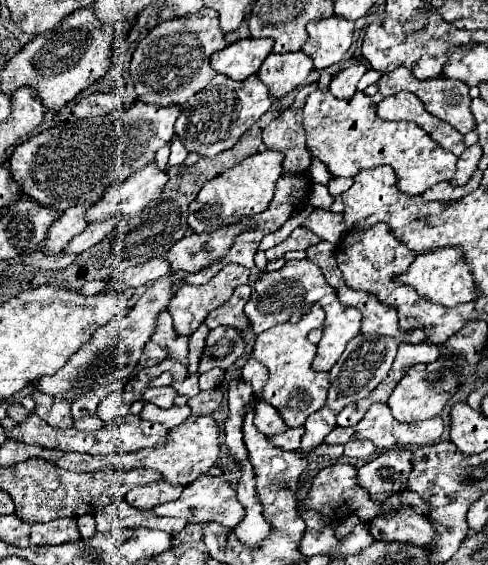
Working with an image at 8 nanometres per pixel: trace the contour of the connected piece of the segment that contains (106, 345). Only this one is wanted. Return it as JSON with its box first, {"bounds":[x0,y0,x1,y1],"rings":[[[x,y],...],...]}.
{"bounds":[37,284,169,402],"rings":[[[155,284],[149,286],[125,318],[109,320],[101,330],[97,330],[93,334],[93,338],[85,346],[81,346],[69,358],[69,362],[65,362],[65,366],[61,370],[57,370],[51,376],[41,378],[37,384],[39,390],[43,394],[73,402],[85,392],[91,392],[91,390],[105,386],[109,382],[115,382],[115,380],[129,378],[133,368],[137,366],[137,362],[141,358],[145,344],[149,342],[151,334],[155,332],[159,312],[163,312],[167,306],[169,306],[169,300],[155,300]]]}

